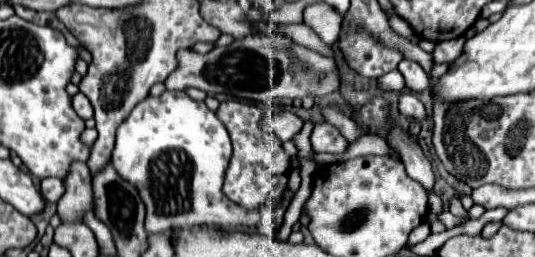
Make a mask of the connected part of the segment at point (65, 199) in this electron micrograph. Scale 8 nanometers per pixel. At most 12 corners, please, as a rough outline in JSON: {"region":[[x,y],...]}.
{"region":[[71,165],[57,213],[63,223],[79,223],[93,209],[87,165]]}

